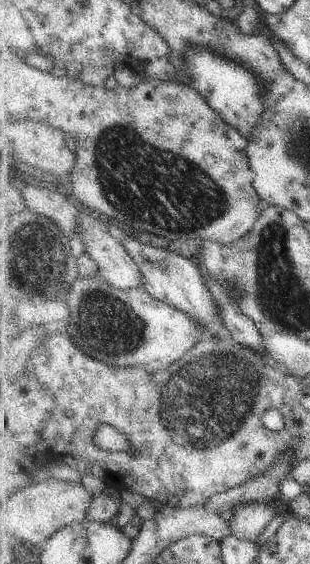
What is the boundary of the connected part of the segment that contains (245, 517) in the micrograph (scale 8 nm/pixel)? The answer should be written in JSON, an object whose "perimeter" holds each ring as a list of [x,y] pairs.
{"perimeter":[[[275,501],[247,505],[230,521],[233,535],[241,540],[256,542],[277,518],[278,513]]]}

